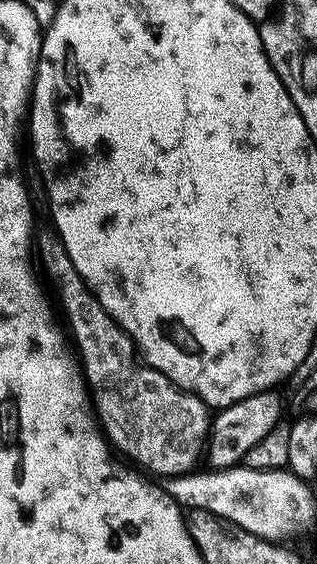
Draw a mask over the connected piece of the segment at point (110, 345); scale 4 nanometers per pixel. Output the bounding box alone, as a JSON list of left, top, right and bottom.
[35,230,211,477]

